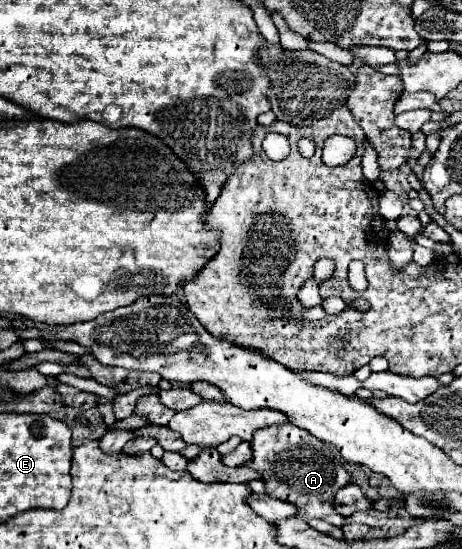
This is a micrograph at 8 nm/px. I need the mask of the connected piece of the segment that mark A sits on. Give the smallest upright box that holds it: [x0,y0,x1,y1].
[247,423,351,527]

